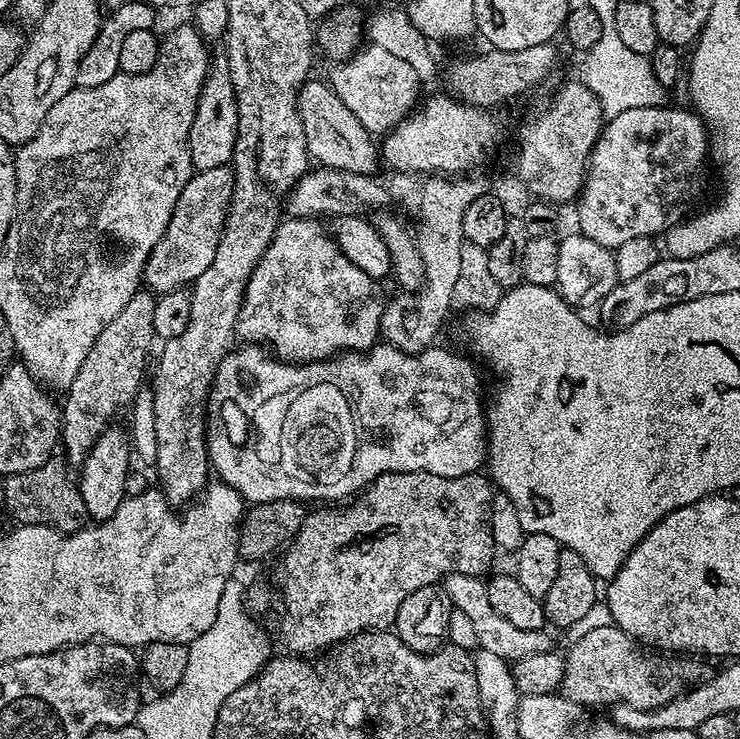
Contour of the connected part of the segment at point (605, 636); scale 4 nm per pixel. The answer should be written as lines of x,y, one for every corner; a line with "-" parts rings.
612,622
590,630
572,642
568,649
564,656
562,694
581,706
629,704
650,710
670,703
681,692
705,679
703,659
688,654
661,654
649,650

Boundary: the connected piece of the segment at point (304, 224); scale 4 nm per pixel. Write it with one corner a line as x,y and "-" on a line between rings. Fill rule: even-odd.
312,218
281,219
279,226
276,227
276,233
270,242
270,246
262,254
258,266
253,270
252,276
248,280
248,285
244,291
244,305
240,307
239,327
242,329
242,332
245,332
245,334
252,339
249,341
263,342
265,345
272,344
268,345
271,351
285,362
311,362
331,357
341,350
367,350
381,339
380,319
383,318
385,305
382,302
380,304
380,296
376,293
376,286
378,286
377,281
366,275
366,273
360,270
354,262
350,261
346,254
343,253
337,241
329,234
328,237
327,234
324,233
323,226
316,223
320,222

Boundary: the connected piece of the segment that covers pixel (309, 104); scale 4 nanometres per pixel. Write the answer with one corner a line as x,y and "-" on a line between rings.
309,78
300,85
300,92
296,96
296,105
300,111
302,118
302,126
306,130
306,142
309,149
316,150
320,148
320,152
325,156
325,161
335,162
340,166
354,166
354,170
360,175
372,176
376,171
376,160
378,164
378,144
374,141
373,133
366,130
366,126
362,126
362,122
358,122
358,118
354,118
354,114
346,107
346,102
342,102
342,98
338,98
338,94
333,90
331,83
315,78

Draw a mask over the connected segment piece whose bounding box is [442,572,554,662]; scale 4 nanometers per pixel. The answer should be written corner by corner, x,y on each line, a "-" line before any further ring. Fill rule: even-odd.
454,572
443,581
442,587
451,603
456,604
464,611
464,616
468,619
468,624
472,627
472,632
476,635
479,647
490,654
498,654
498,658
509,662
515,662
522,658
530,658
530,654
542,654
553,651
554,644
544,630
522,630
519,626
514,626
490,606
490,594
488,585
480,576
467,576
461,572

